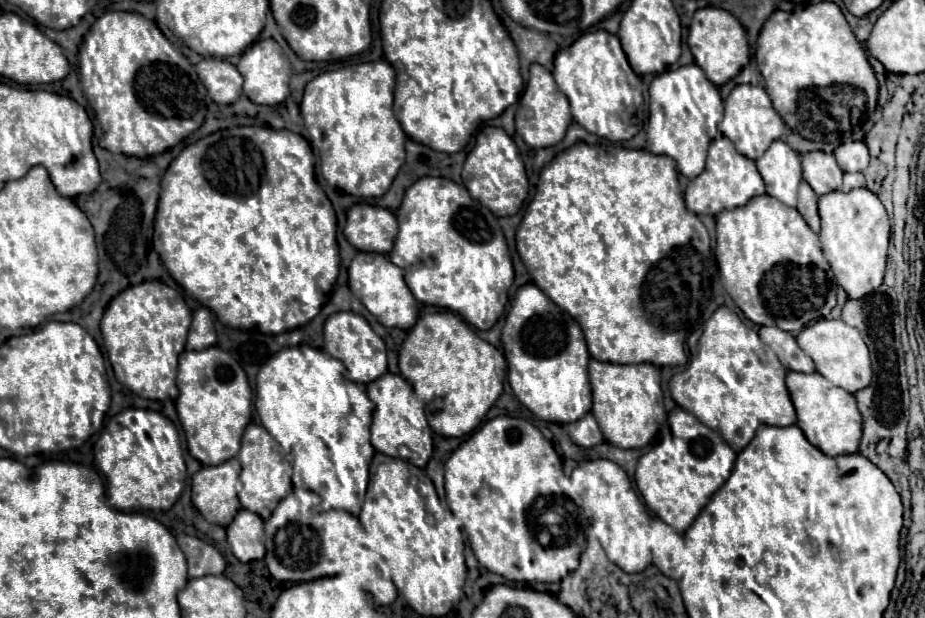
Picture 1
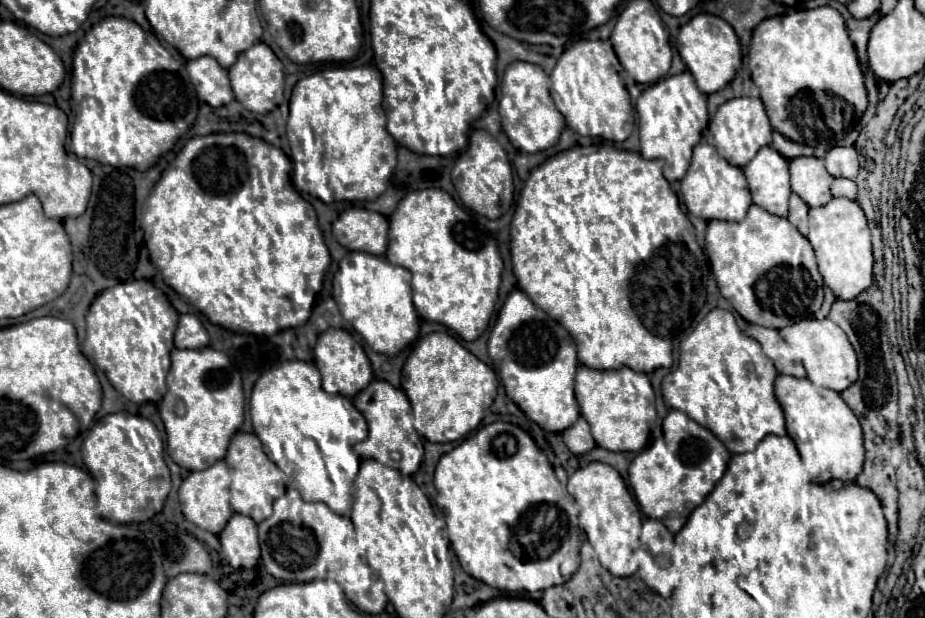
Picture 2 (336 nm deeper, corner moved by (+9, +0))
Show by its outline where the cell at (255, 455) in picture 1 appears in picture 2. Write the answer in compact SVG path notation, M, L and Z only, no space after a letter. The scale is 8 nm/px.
M238 432L230 440L226 464L232 470L232 488L230 488L230 506L238 514L250 516L254 522L262 522L272 514L272 502L280 498L286 492L284 486L284 472L264 454L262 442L256 434L250 432Z

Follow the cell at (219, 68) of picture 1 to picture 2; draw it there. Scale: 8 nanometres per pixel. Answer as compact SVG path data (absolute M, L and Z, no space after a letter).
M212 56L188 60L186 68L200 100L208 102L212 108L226 106L234 100L228 72Z

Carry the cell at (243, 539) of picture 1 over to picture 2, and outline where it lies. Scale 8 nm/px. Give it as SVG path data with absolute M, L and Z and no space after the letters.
M234 514L220 532L222 558L232 568L254 568L260 558L256 522L244 514Z

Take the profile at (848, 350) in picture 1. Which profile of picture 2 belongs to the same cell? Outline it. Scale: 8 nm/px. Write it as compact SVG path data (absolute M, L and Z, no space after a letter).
M800 320L792 326L786 326L780 330L782 338L796 350L798 358L802 360L808 380L812 380L818 386L842 392L848 386L852 386L852 382L856 382L858 378L858 360L856 360L856 352L852 350L852 344L848 342L844 330L840 326L836 326L832 320Z

